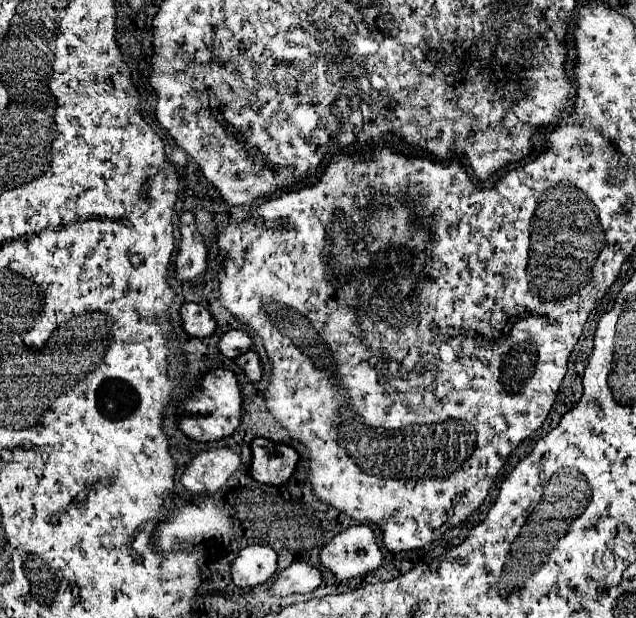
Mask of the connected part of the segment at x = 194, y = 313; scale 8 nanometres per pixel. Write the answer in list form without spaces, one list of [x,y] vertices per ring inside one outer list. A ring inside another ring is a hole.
[[[184,303],[182,307],[182,323],[184,323],[184,331],[192,337],[210,337],[216,333],[218,325],[216,319],[212,317],[212,313],[196,303]]]

